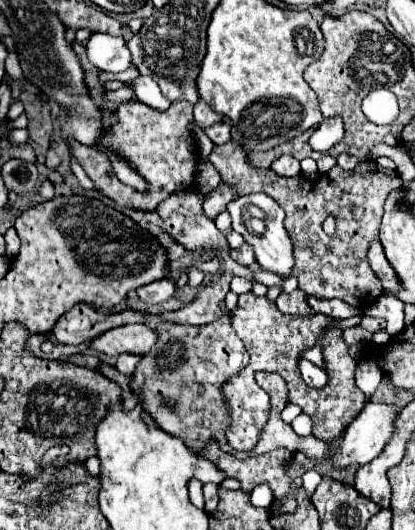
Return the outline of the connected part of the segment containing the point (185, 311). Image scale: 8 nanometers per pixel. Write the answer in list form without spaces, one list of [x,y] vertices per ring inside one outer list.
[[[224,272],[214,282],[204,286],[196,294],[194,302],[190,302],[188,306],[184,306],[180,310],[164,312],[162,316],[168,322],[176,322],[176,324],[208,324],[208,322],[214,322],[216,318],[226,314],[224,296],[230,290],[230,280],[232,280],[232,274]]]

